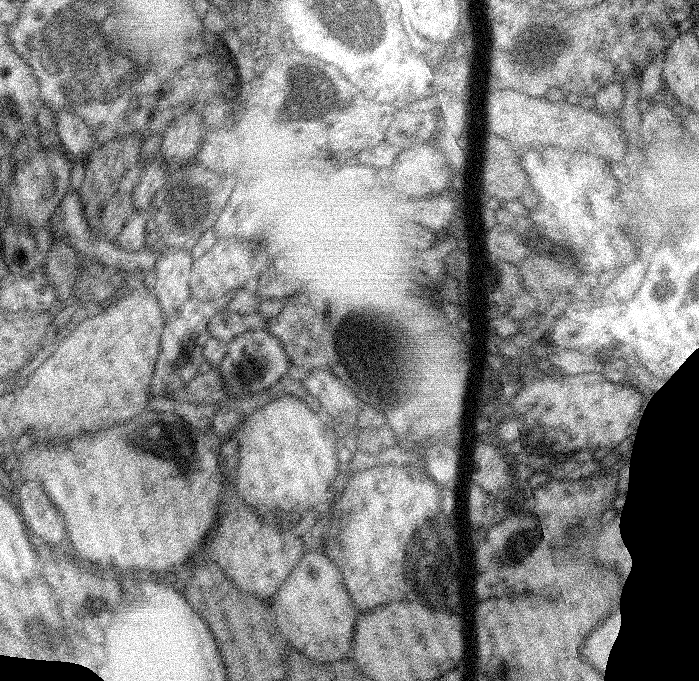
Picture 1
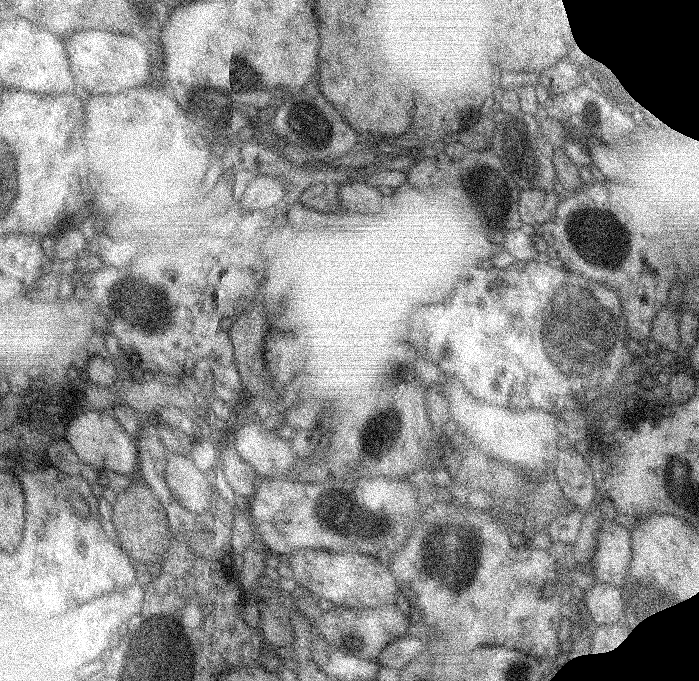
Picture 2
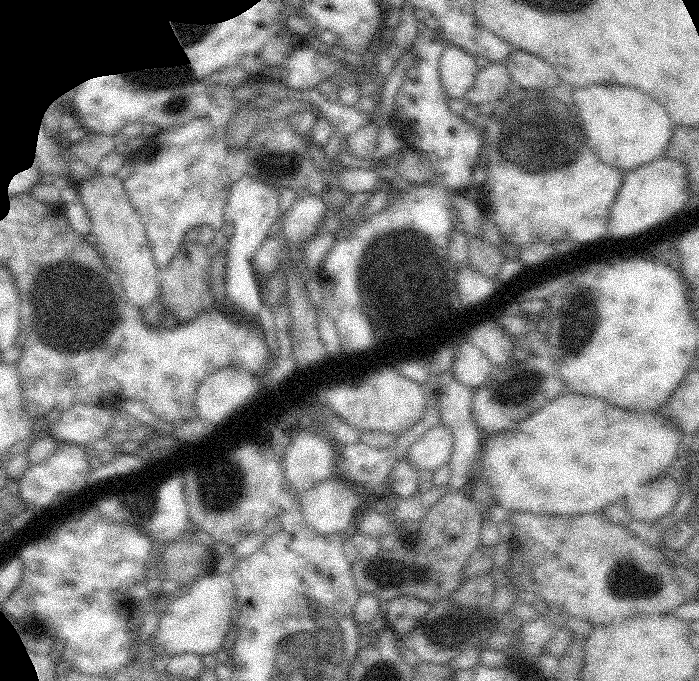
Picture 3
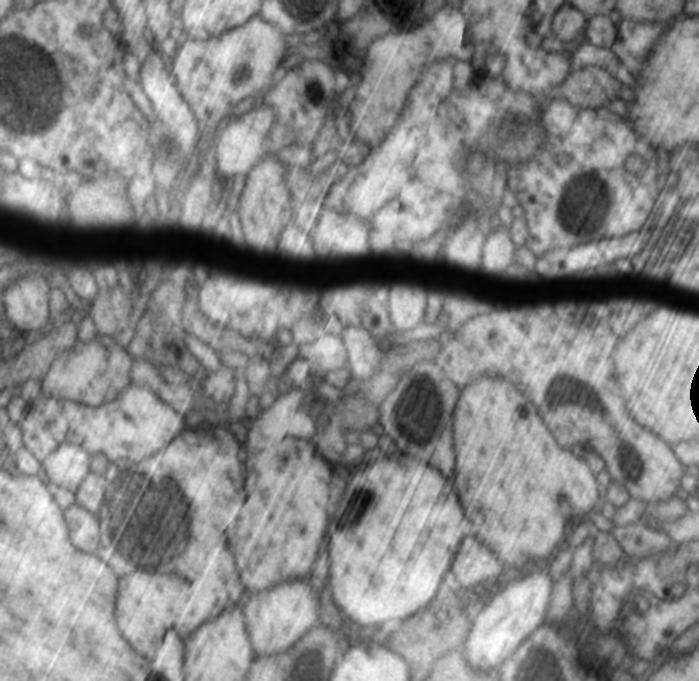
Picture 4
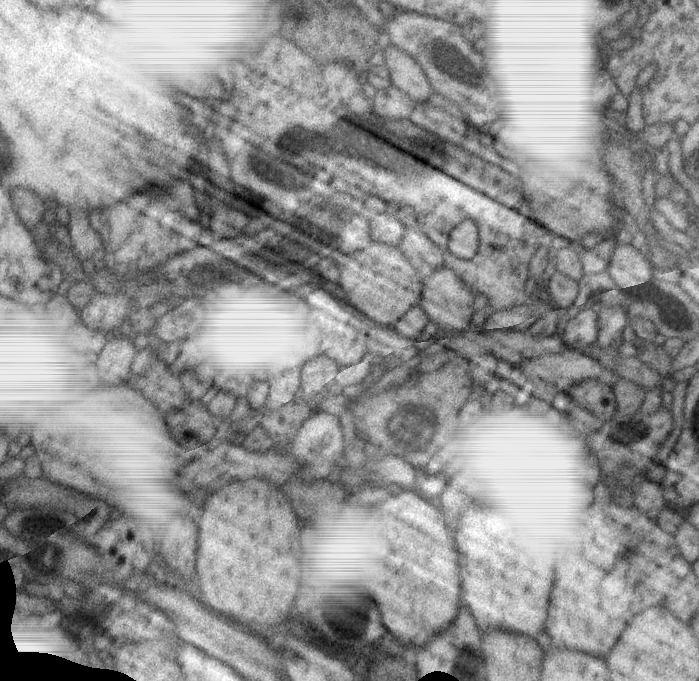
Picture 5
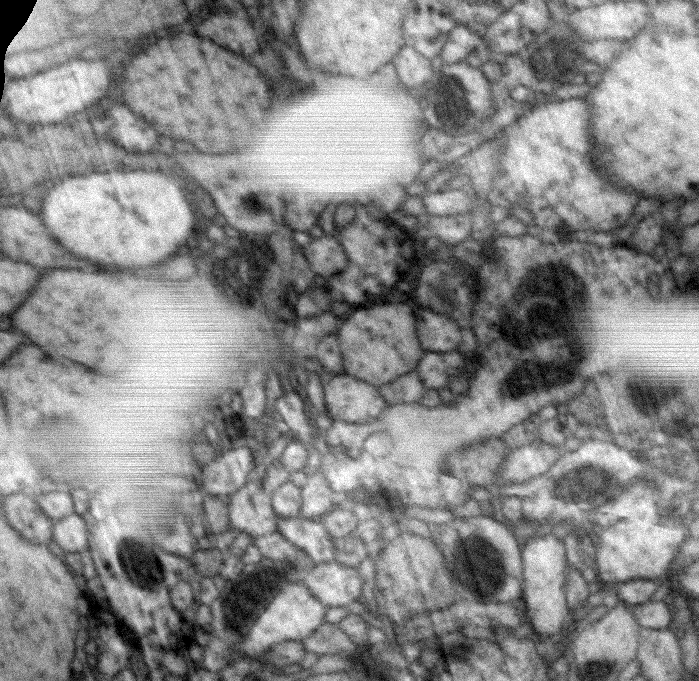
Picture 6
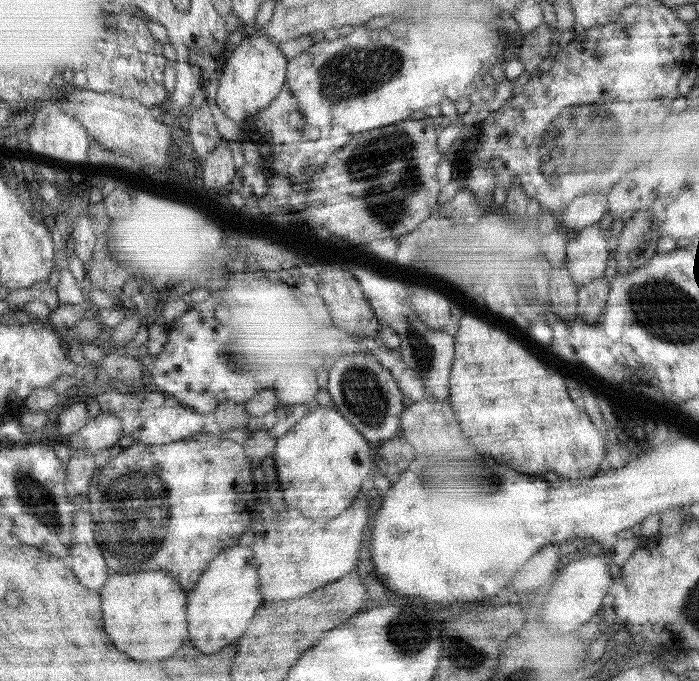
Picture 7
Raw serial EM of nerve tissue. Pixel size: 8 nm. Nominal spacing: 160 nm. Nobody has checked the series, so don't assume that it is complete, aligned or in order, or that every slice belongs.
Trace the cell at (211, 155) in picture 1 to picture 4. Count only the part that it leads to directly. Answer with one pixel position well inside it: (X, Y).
(335, 236)

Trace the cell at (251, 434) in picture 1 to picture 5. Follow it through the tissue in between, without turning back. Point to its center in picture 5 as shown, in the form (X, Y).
(506, 553)

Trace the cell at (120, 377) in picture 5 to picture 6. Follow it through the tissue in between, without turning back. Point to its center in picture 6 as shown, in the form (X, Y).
(413, 69)

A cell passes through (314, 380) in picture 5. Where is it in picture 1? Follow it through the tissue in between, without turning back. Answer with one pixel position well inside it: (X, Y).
(172, 286)

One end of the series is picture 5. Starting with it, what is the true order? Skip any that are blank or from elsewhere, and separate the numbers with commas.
5, 6, 4, 2, 3, 1, 7

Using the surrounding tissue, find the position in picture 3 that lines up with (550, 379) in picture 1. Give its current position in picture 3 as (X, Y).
(340, 61)

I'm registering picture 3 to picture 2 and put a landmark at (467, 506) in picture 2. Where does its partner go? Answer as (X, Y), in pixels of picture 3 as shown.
(155, 550)

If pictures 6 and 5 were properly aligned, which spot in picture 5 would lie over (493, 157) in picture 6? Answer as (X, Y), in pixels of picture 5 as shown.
(157, 249)

